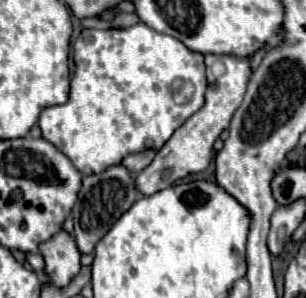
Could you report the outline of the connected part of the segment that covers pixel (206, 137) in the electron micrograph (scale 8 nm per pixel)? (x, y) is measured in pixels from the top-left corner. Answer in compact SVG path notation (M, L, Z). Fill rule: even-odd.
M205 54L205 66L207 66L207 92L205 92L205 106L195 112L181 128L175 130L175 134L167 140L167 144L157 152L155 160L137 174L135 184L137 190L145 196L155 194L163 188L173 186L177 180L203 172L213 154L213 142L219 138L219 134L229 128L231 116L243 102L247 84L253 76L249 58L239 58L239 56L217 56L217 54Z

